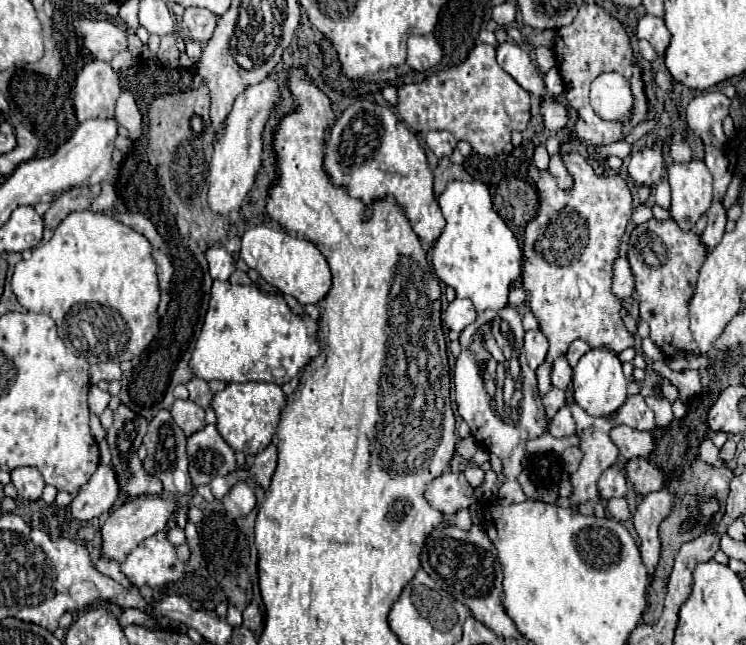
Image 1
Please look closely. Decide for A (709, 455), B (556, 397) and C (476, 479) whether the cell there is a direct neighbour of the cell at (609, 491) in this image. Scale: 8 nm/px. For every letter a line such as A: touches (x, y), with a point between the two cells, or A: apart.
A: apart
B: apart
C: apart

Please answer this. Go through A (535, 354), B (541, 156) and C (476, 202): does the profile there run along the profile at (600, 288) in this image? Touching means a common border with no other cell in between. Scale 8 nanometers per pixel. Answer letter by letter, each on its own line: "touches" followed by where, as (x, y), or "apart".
A: touches (547, 350)
B: touches (538, 168)
C: touches (522, 260)

